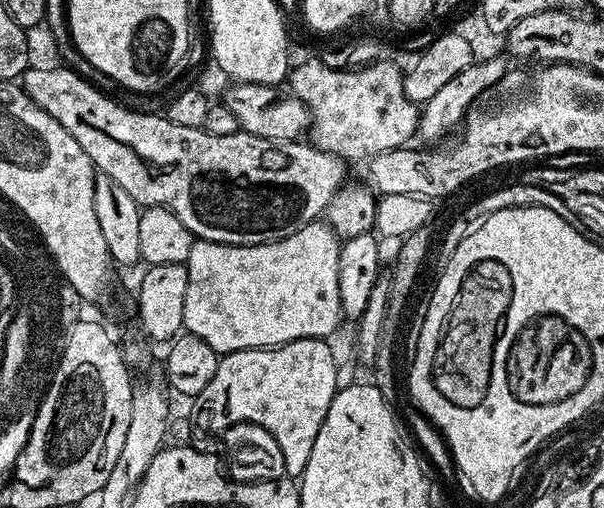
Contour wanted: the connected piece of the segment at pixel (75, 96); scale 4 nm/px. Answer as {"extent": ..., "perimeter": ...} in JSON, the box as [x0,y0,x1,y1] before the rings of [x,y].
{"extent":[21,65,348,247],"perimeter":[[[66,65],[58,66],[59,67],[28,66],[27,70],[24,71],[21,76],[21,86],[24,93],[26,93],[38,107],[45,109],[45,113],[49,113],[49,117],[53,117],[53,121],[57,121],[57,125],[64,127],[77,141],[77,145],[81,145],[81,149],[85,149],[85,153],[91,158],[91,162],[95,164],[96,172],[105,174],[113,181],[117,181],[117,185],[121,185],[121,189],[125,189],[125,193],[129,193],[129,197],[133,197],[133,201],[137,201],[140,208],[164,207],[172,211],[181,221],[181,225],[185,225],[185,229],[189,229],[196,240],[208,239],[214,243],[228,243],[229,245],[241,245],[242,247],[245,245],[275,243],[279,239],[284,239],[293,233],[297,233],[297,229],[316,222],[316,220],[326,212],[328,205],[333,201],[333,197],[338,193],[339,188],[344,186],[345,180],[348,178],[348,176],[346,177],[348,164],[344,162],[344,160],[337,158],[333,153],[322,151],[321,148],[312,145],[310,142],[266,139],[265,137],[250,135],[248,131],[242,129],[229,137],[217,137],[213,133],[209,133],[203,127],[177,125],[163,113],[159,113],[159,115],[146,115],[143,111],[130,111],[129,108],[122,107],[117,100],[111,99],[115,97],[98,91],[93,84],[87,82],[86,79],[82,79],[81,76],[76,73],[76,71],[72,71],[70,67]]]}

